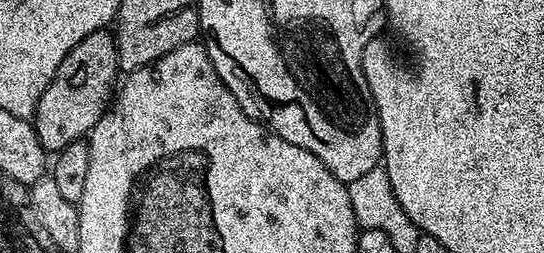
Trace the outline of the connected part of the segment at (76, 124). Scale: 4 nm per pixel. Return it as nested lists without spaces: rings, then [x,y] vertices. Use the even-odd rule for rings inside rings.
[[[112,31],[87,34],[87,38],[83,38],[83,42],[79,42],[79,46],[63,58],[59,70],[55,70],[55,78],[51,78],[47,90],[43,90],[31,117],[33,129],[46,153],[62,152],[71,142],[88,137],[114,99],[117,76],[119,80],[117,41]]]

